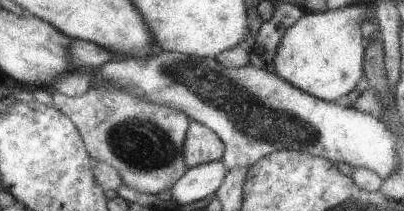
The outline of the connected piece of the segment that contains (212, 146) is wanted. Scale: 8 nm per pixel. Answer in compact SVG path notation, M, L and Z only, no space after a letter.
M192 120L184 141L184 156L189 168L222 159L226 145L206 125Z

